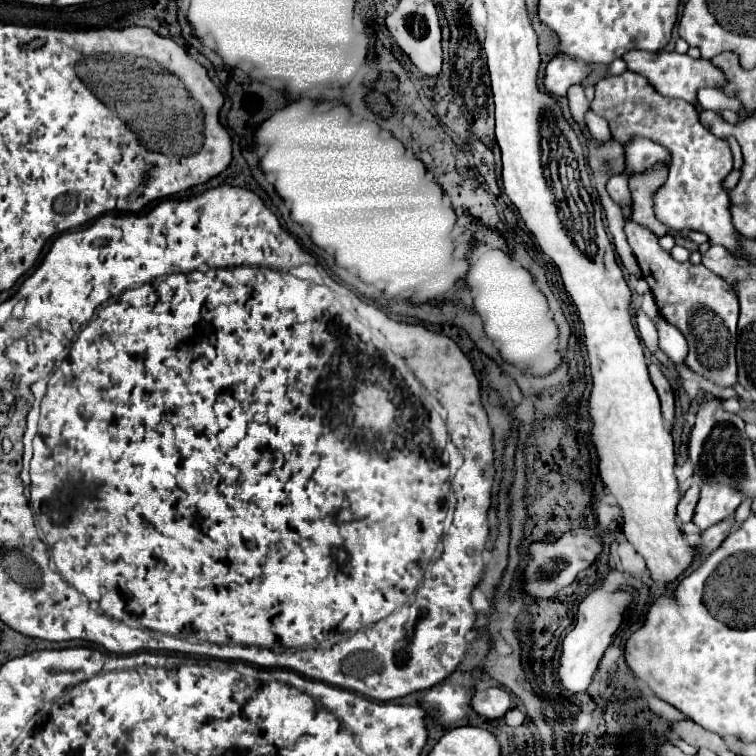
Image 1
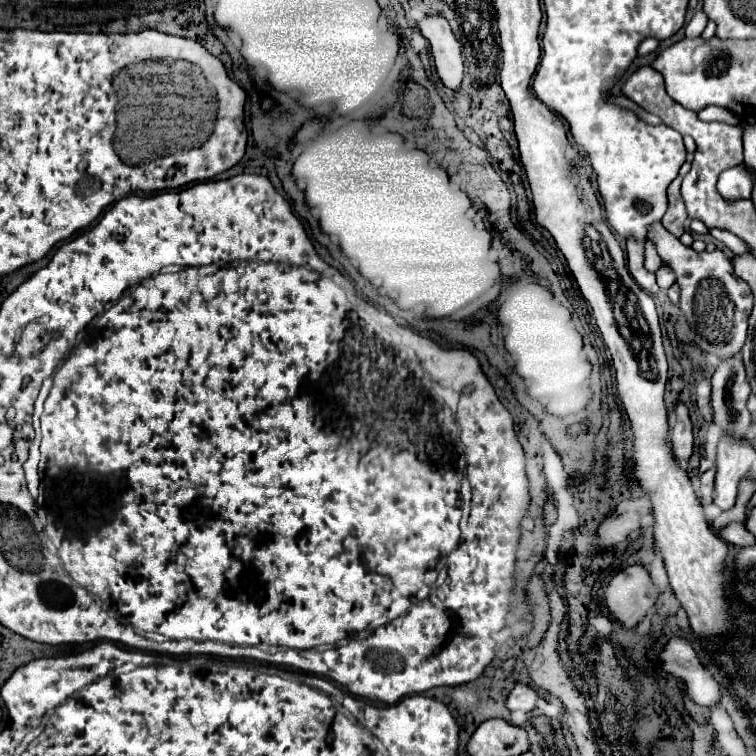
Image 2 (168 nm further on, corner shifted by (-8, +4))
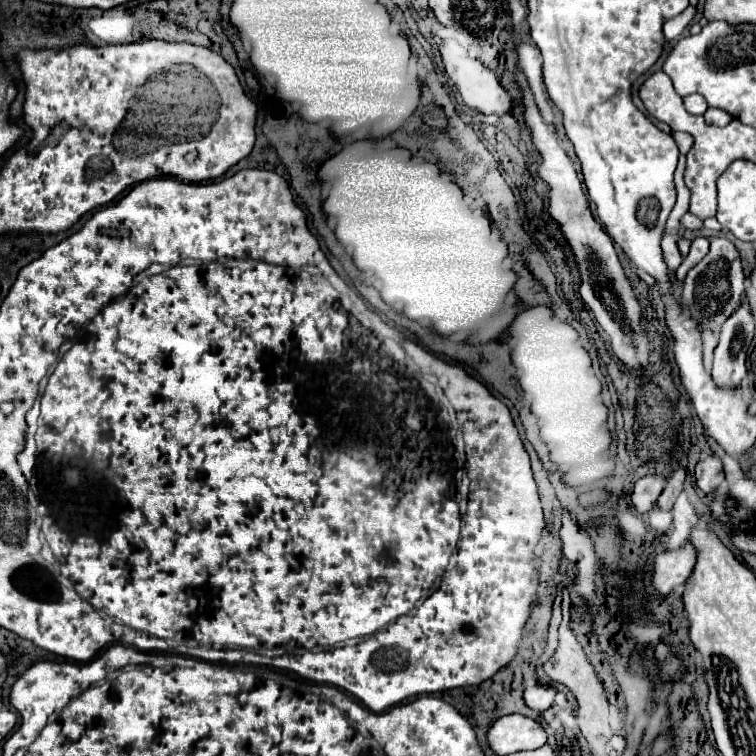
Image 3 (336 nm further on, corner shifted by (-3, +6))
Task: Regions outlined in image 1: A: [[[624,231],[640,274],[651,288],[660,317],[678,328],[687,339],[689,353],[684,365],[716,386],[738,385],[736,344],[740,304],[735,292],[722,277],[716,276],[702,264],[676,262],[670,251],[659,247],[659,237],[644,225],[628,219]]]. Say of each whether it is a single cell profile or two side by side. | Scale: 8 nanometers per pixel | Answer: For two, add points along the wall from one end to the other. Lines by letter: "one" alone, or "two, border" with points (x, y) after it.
A: one

